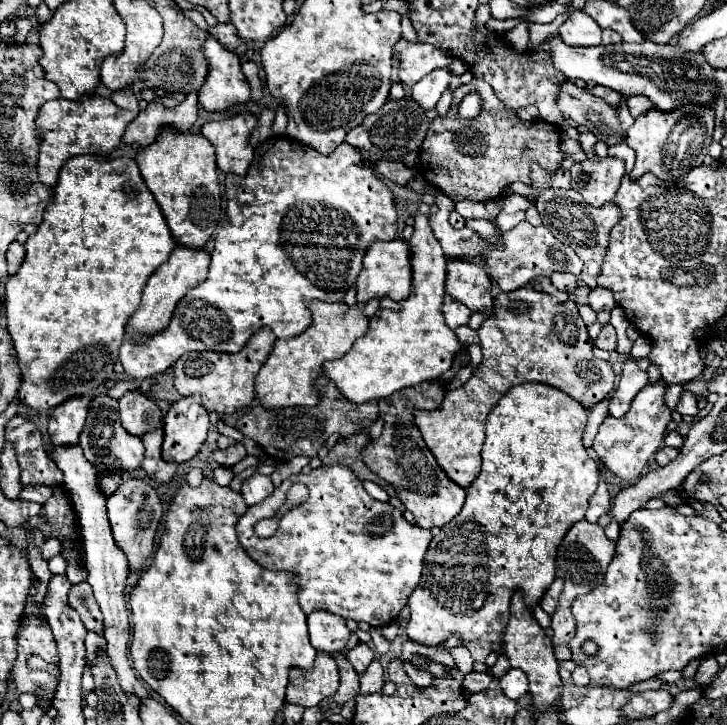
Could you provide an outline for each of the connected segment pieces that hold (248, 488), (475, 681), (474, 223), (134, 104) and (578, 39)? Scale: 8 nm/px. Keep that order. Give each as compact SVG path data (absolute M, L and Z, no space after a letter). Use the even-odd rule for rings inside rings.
M254 473L252 477L244 479L244 483L242 483L242 491L240 491L240 493L242 493L246 505L256 505L256 503L264 501L272 491L274 491L272 479L266 477L266 475Z
M468 673L464 677L464 681L462 681L462 687L466 691L470 691L470 693L478 693L478 691L488 689L490 681L492 681L492 675L490 673Z
M485 219L469 220L466 222L467 227L474 229L479 235L488 239L491 243L502 243L498 232L492 225L492 223Z
M130 89L112 93L112 101L114 101L120 109L128 109L128 111L132 111L132 113L138 113L138 101L136 101L136 95L134 95Z
M574 11L558 29L558 35L570 47L594 47L600 45L602 29L584 11Z

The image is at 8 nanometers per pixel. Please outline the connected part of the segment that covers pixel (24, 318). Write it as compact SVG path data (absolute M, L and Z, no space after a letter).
M78 155L78 157L64 163L64 167L60 171L60 179L54 187L54 199L52 199L50 207L46 207L46 211L44 211L44 221L38 225L38 231L28 237L24 247L26 247L24 263L20 265L18 273L6 281L6 317L8 317L10 337L12 337L16 353L18 353L18 365L22 369L22 381L24 381L20 385L18 399L36 411L46 411L46 409L58 407L58 403L64 403L64 399L72 399L78 395L88 397L106 379L114 379L112 367L118 361L118 349L124 341L124 327L126 327L132 311L136 311L136 307L140 305L142 289L144 289L150 273L154 273L162 263L168 261L176 243L174 243L174 237L166 225L166 219L164 219L156 199L150 193L150 189L146 187L134 159L126 159L126 157L122 157L122 159L98 157L96 159L96 155Z

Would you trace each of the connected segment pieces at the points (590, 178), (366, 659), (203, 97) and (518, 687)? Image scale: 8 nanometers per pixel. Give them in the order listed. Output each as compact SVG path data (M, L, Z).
M614 157L586 159L572 171L572 189L576 189L584 201L592 207L610 203L624 177L624 161Z
M360 643L352 651L348 651L346 659L352 663L352 667L356 669L356 673L362 675L366 671L366 667L374 661L374 651L366 643Z
M210 35L210 37L206 39L206 43L204 43L204 53L206 53L206 59L208 59L208 77L206 77L206 83L202 85L202 89L200 89L200 93L198 93L200 105L202 105L206 111L222 113L222 111L228 111L228 109L234 107L234 105L248 103L248 101L250 101L250 83L246 81L246 77L244 77L244 73L242 73L238 55L226 51L226 49L216 41L216 37L212 37L212 35Z
M510 669L500 679L500 689L508 699L520 699L528 691L528 679L520 669Z

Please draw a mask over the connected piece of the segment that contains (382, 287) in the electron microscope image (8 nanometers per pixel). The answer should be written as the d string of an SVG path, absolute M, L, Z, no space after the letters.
M398 239L376 241L364 255L364 267L356 281L356 301L360 305L382 297L390 297L392 301L402 301L410 295L410 285L412 285L412 269L410 269L408 243Z

